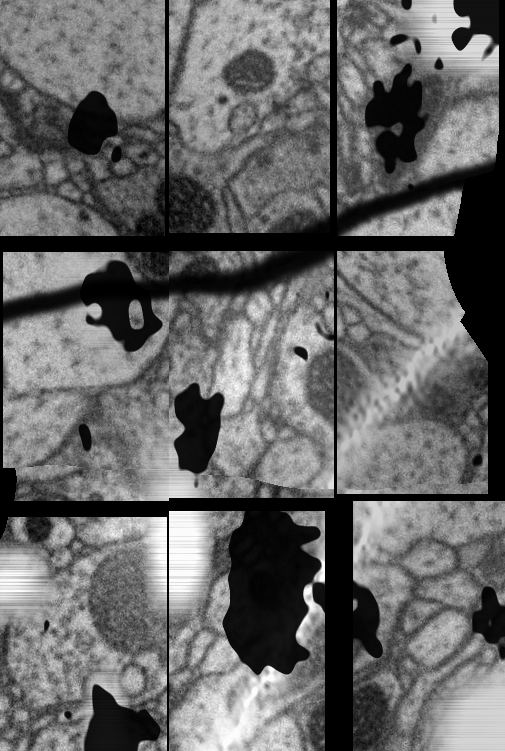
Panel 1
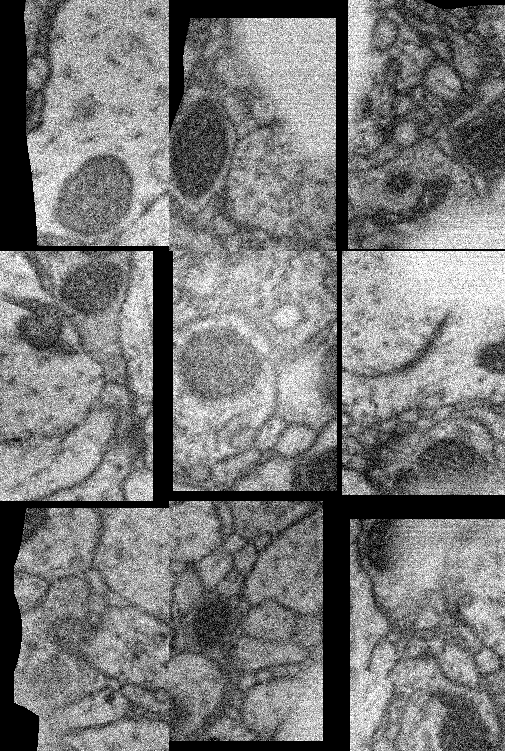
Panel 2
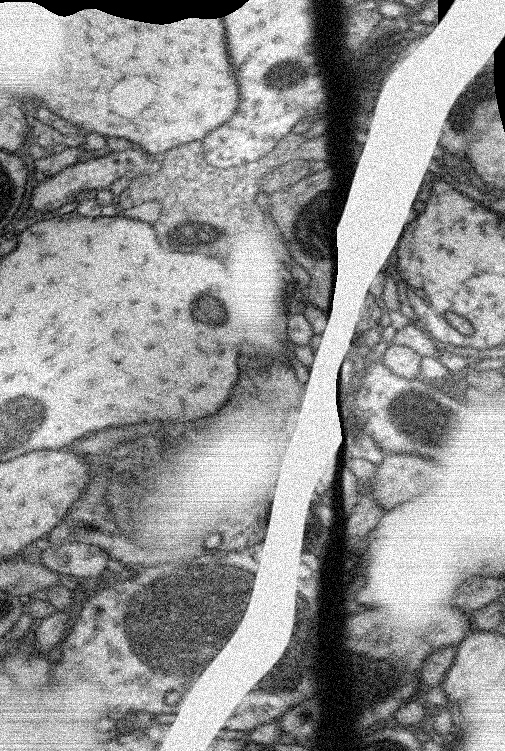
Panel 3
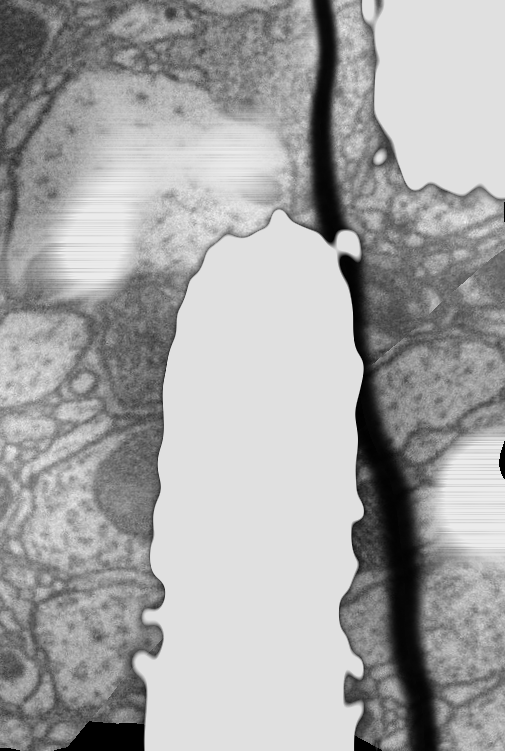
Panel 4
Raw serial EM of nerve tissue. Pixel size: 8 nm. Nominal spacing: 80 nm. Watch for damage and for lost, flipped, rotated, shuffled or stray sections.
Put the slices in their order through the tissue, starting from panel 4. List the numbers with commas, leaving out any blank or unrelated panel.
4, 3, 1, 2

